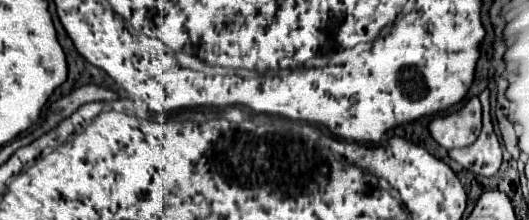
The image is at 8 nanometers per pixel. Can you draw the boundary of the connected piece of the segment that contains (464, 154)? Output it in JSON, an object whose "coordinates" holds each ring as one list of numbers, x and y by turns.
{"coordinates":[[482,91,478,97,480,97,480,103,482,103,482,113,484,113,480,137,470,147,452,149,448,155,456,163,460,163,464,169,468,169,476,175,492,177,492,175,496,175,496,171,502,165,502,149,500,149,498,137,496,137,492,121,490,121,490,103,488,103,490,93]]}

